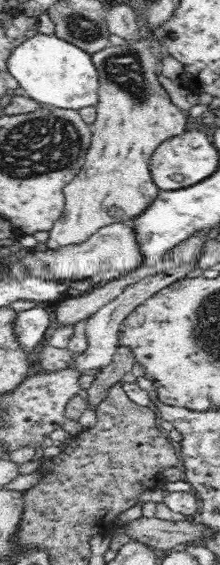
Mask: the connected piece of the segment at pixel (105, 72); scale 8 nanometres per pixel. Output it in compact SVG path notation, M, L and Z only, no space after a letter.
M141 39L138 43L128 42L124 46L111 45L92 54L100 76L97 118L91 124L93 137L77 177L64 187L63 215L54 228L50 229L50 237L44 243L48 252L59 254L68 247L83 245L100 228L109 224L134 221L152 206L161 193L153 183L149 170L152 154L162 143L184 135L189 119L186 112L170 102L168 93L158 82L156 69L159 69L159 61L156 53L161 50L155 41L149 43Z

